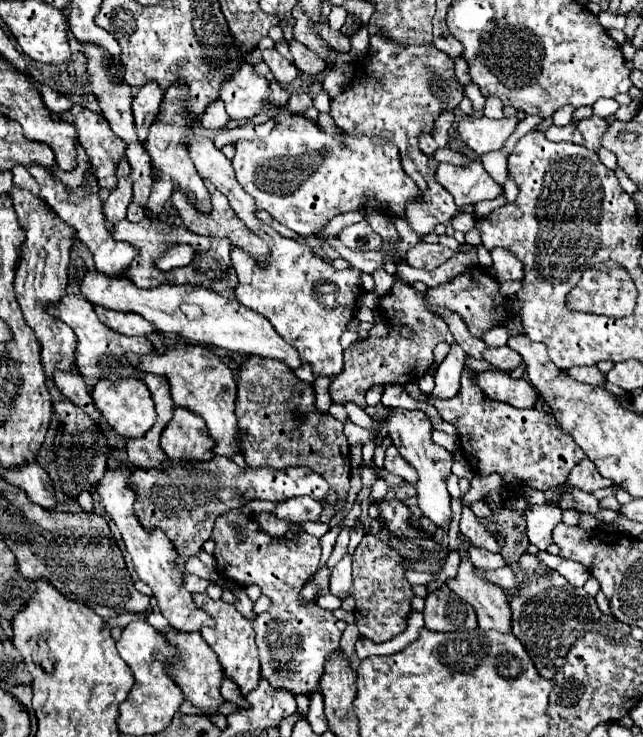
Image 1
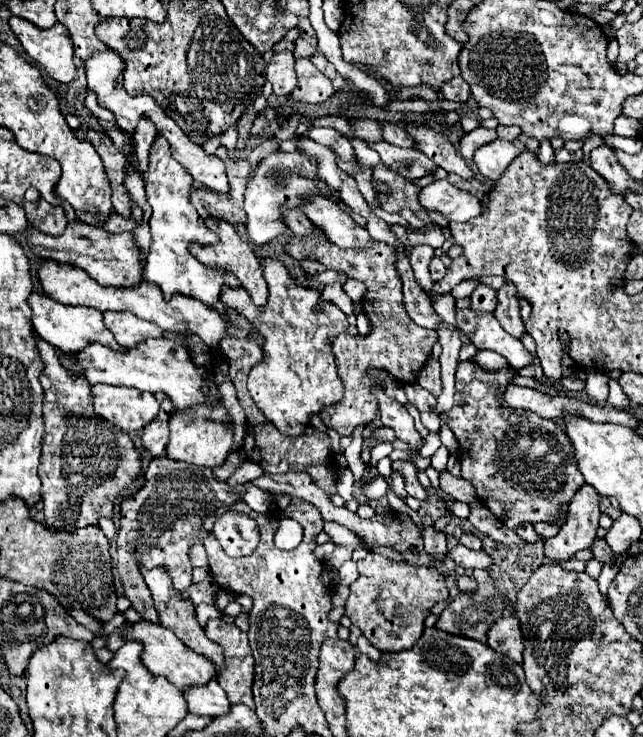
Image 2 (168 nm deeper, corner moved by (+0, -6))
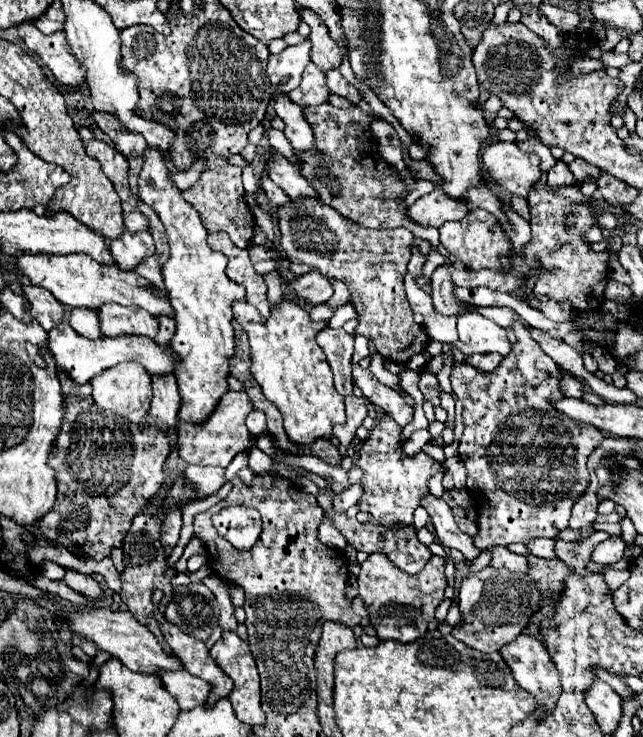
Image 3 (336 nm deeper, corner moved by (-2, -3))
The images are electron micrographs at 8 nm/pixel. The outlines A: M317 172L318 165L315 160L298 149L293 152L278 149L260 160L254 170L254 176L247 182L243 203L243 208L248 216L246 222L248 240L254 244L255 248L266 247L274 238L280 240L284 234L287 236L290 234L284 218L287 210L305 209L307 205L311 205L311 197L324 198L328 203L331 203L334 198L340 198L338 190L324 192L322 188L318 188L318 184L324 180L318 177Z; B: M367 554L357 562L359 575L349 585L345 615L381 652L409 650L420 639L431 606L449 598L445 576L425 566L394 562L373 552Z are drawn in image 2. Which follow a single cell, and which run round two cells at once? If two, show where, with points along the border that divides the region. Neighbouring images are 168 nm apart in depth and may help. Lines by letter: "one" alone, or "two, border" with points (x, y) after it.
A: one
B: one

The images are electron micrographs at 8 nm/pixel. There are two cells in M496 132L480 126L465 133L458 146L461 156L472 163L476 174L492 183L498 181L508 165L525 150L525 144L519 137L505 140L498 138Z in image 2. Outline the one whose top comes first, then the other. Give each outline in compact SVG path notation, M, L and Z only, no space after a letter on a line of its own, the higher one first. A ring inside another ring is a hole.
M480 126L469 133L465 133L459 143L458 151L465 160L472 163L474 152L478 146L494 141L498 136L496 132L495 129Z
M497 137L488 144L478 146L474 152L472 166L482 180L487 179L495 183L523 150L525 150L525 144L519 137L516 140Z

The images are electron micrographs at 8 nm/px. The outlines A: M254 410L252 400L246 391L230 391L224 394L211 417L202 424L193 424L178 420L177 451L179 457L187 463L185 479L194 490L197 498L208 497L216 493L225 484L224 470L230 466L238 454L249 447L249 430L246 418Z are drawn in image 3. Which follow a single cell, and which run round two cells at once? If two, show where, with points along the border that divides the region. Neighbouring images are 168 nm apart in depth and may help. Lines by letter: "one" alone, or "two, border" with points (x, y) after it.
A: two, border (187, 464), (217, 465), (224, 468)

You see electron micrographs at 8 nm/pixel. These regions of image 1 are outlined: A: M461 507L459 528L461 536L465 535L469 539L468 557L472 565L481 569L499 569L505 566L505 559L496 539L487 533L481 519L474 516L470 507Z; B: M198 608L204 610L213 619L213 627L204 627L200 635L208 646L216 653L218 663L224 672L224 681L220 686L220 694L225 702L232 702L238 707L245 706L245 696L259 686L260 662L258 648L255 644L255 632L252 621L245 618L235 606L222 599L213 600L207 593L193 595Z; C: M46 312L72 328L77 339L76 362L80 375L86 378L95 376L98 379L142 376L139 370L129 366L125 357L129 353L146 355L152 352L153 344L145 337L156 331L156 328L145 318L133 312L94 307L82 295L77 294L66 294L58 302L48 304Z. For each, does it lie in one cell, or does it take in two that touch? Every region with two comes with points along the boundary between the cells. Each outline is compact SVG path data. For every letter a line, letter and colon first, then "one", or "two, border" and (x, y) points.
A: two, border (469, 545), (478, 545), (485, 547), (489, 551), (501, 553)
B: two, border (225, 677), (231, 679), (244, 696)
C: two, border (95, 307), (94, 311), (97, 317), (112, 329), (126, 335), (145, 336)

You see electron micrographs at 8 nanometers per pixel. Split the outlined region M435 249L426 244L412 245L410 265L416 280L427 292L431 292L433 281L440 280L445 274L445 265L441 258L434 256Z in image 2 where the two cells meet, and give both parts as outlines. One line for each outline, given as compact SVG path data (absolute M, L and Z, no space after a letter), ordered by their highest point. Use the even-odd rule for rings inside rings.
M426 244L412 245L410 252L410 265L416 280L427 292L431 292L433 286L432 278L429 278L429 264L434 258L435 249Z
M434 256L429 264L429 278L432 278L432 281L440 280L444 277L445 269L445 265L442 263L441 258Z

